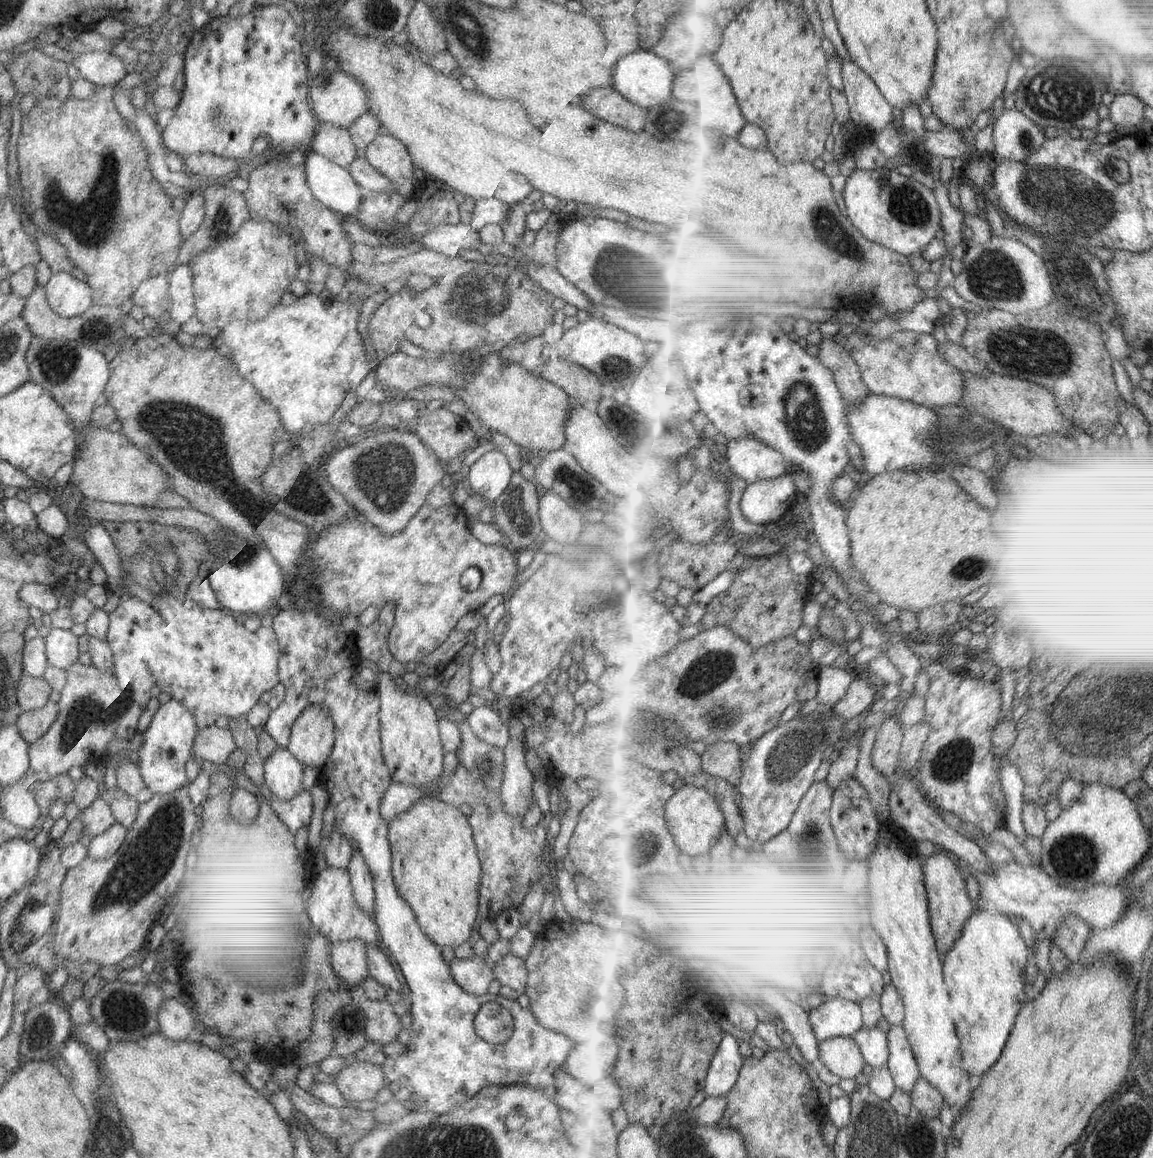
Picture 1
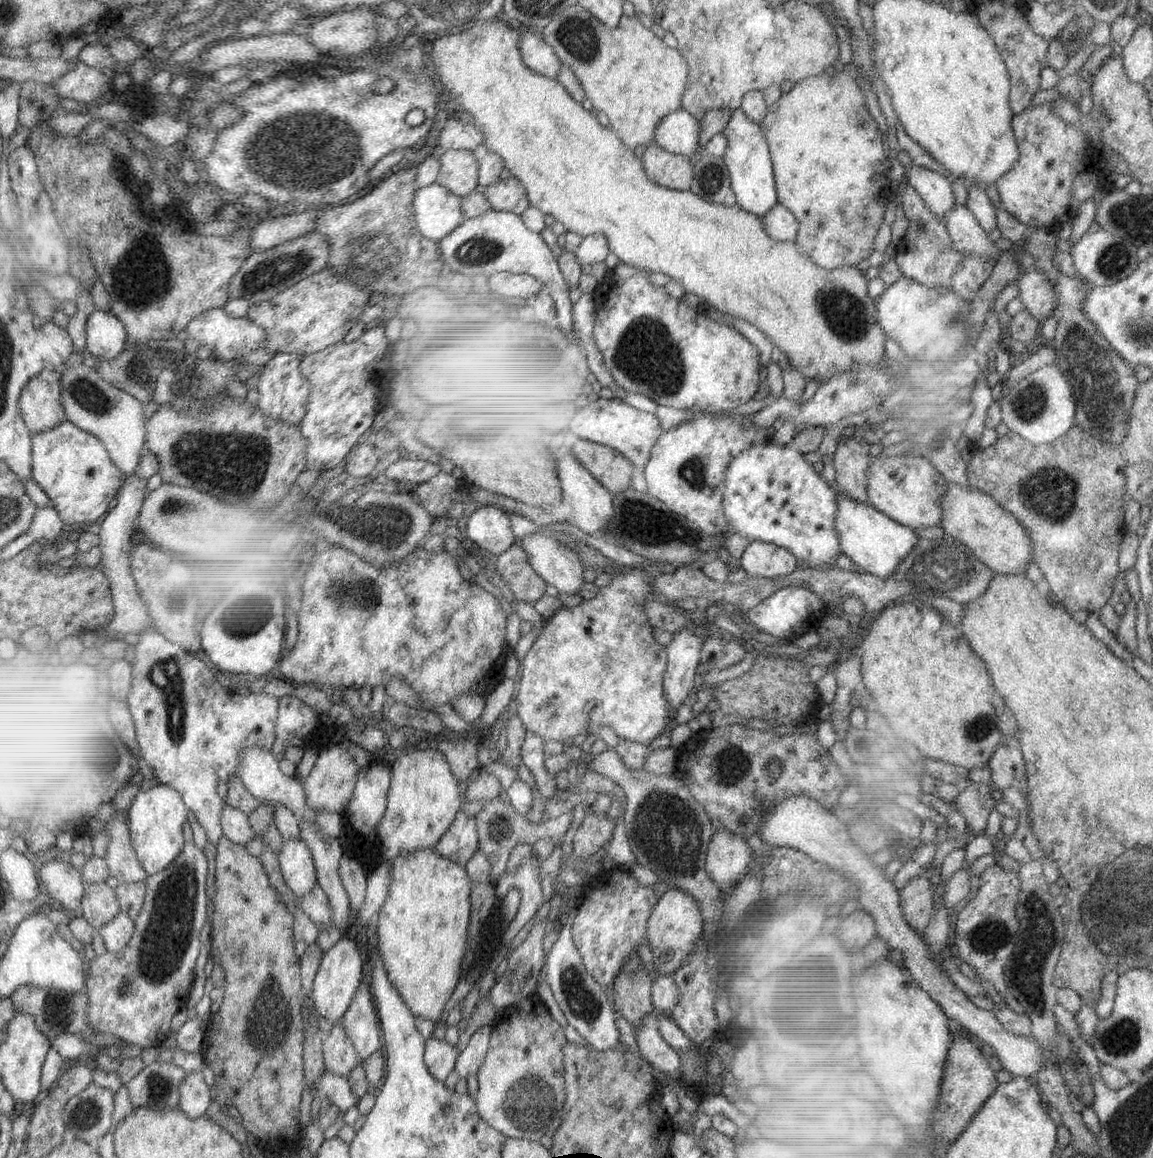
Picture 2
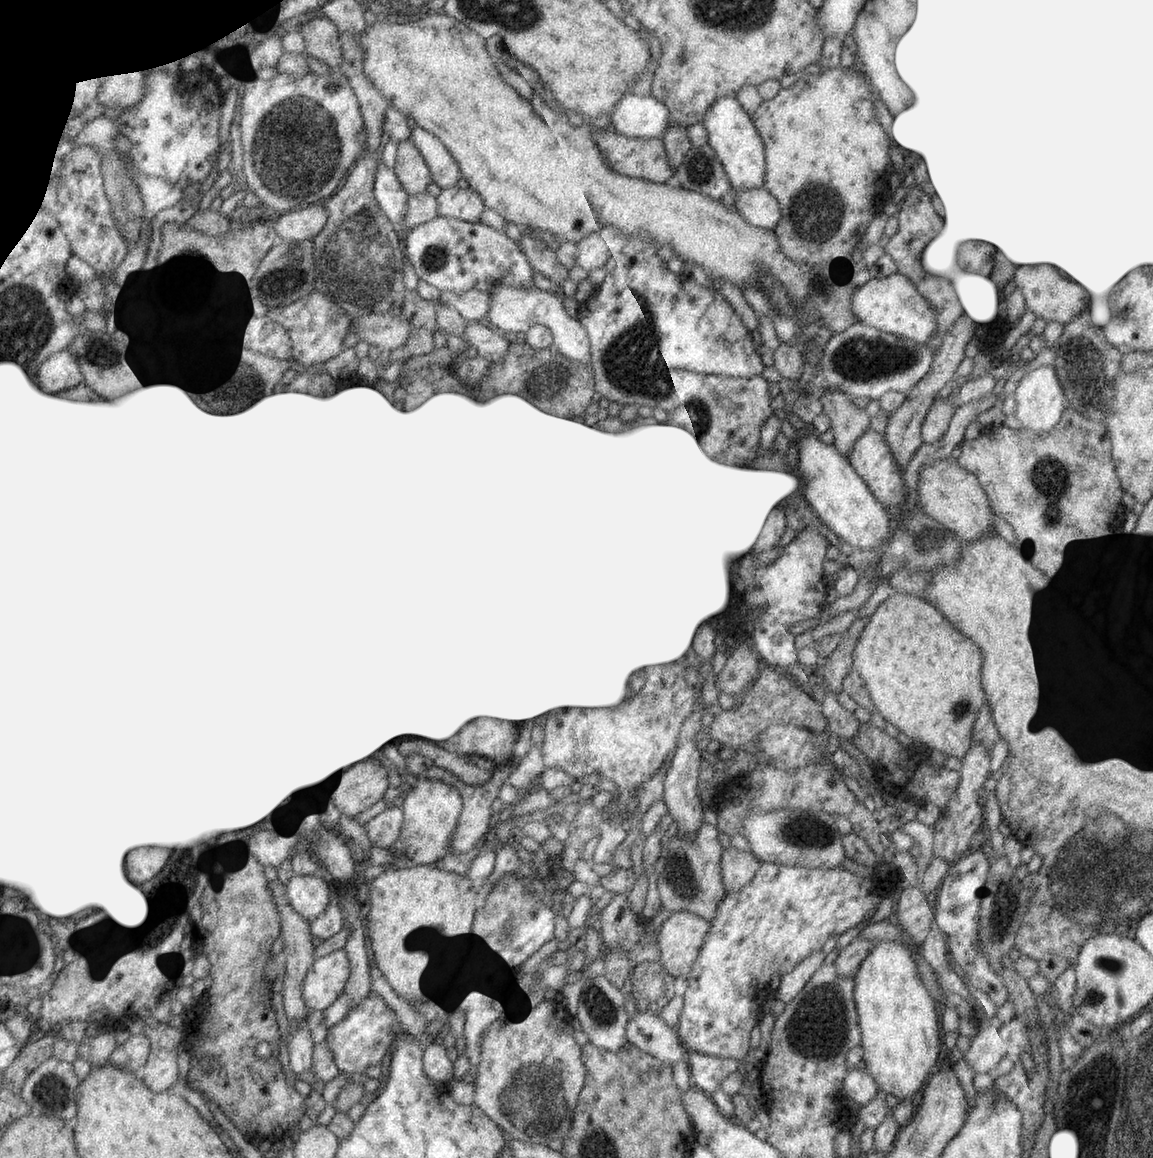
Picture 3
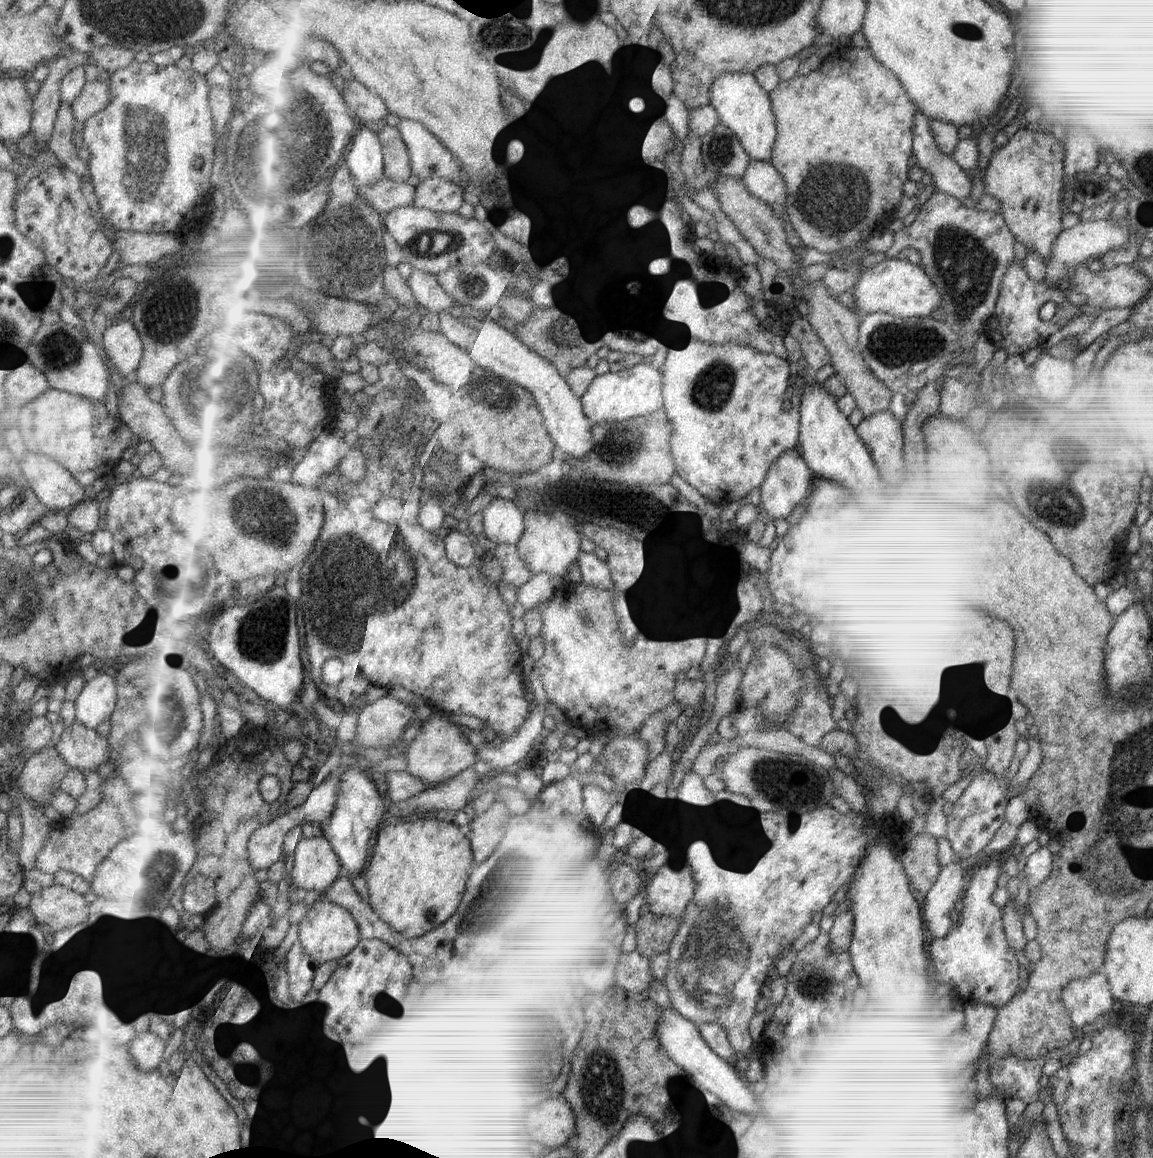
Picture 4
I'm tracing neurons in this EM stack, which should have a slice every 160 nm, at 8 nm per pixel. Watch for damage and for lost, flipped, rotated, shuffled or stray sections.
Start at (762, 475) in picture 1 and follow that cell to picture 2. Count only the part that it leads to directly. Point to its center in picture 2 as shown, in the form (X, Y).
(762, 561)

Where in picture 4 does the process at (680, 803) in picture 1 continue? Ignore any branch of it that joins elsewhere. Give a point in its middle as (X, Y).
(668, 892)

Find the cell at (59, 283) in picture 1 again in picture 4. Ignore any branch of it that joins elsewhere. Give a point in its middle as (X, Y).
(123, 345)

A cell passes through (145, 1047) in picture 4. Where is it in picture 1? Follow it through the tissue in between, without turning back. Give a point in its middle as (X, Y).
(176, 1023)

